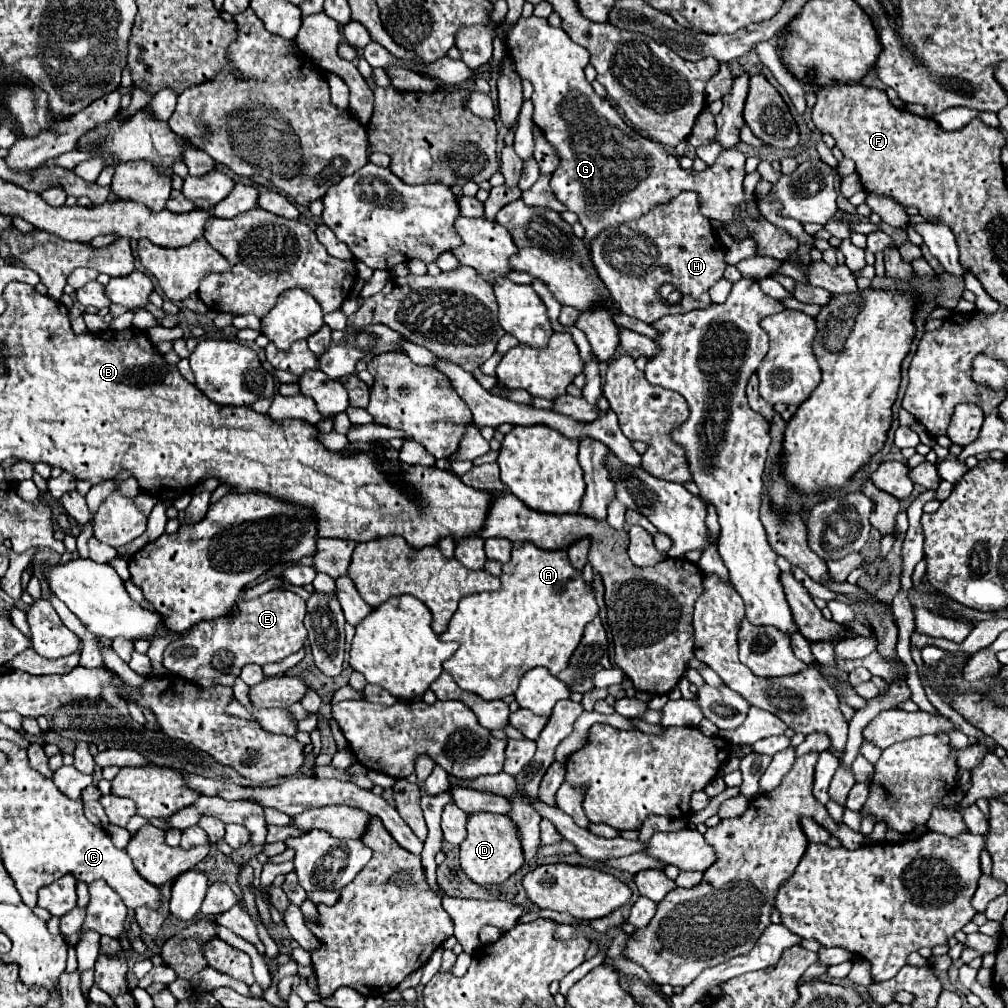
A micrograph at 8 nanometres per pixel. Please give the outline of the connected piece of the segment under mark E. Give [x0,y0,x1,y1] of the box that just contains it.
[164,589,306,681]

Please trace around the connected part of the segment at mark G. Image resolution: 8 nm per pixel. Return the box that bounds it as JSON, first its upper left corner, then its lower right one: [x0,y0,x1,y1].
[504,15,798,261]

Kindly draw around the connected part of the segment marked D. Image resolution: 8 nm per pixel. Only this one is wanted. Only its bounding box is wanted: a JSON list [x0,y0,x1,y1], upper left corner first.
[460,813,524,883]

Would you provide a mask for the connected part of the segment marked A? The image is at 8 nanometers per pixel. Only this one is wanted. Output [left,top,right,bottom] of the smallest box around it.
[440,543,600,699]

